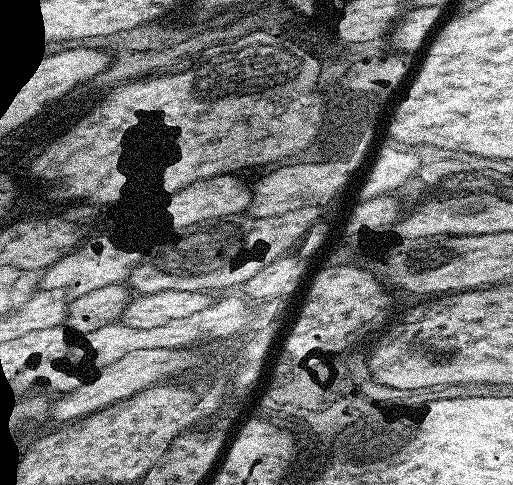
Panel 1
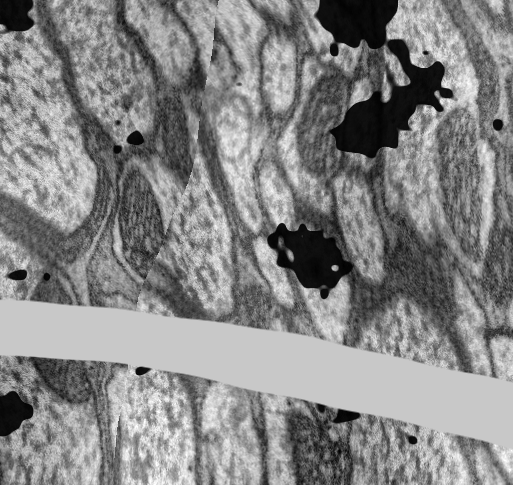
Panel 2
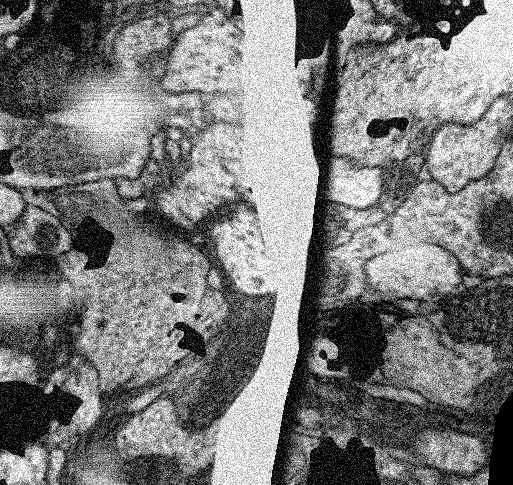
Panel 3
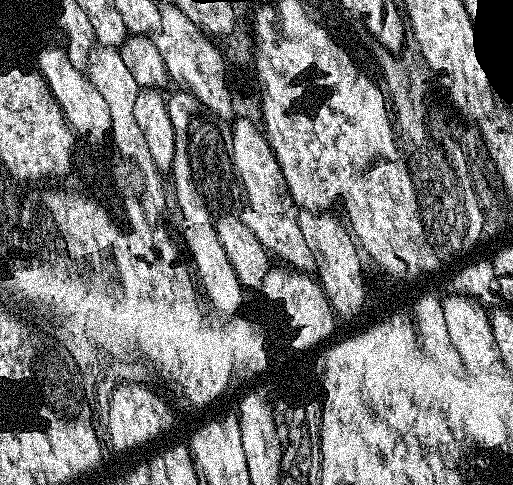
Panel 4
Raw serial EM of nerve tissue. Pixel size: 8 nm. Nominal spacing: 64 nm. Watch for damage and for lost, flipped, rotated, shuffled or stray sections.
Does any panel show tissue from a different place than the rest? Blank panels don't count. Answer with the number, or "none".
3

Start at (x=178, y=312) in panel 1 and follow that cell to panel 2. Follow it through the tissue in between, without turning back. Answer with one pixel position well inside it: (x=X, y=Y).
(x=280, y=85)

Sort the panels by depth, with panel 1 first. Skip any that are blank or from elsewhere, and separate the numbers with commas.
1, 4, 2

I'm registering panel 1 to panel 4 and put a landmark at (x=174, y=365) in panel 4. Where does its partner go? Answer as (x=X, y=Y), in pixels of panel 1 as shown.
(x=341, y=325)

